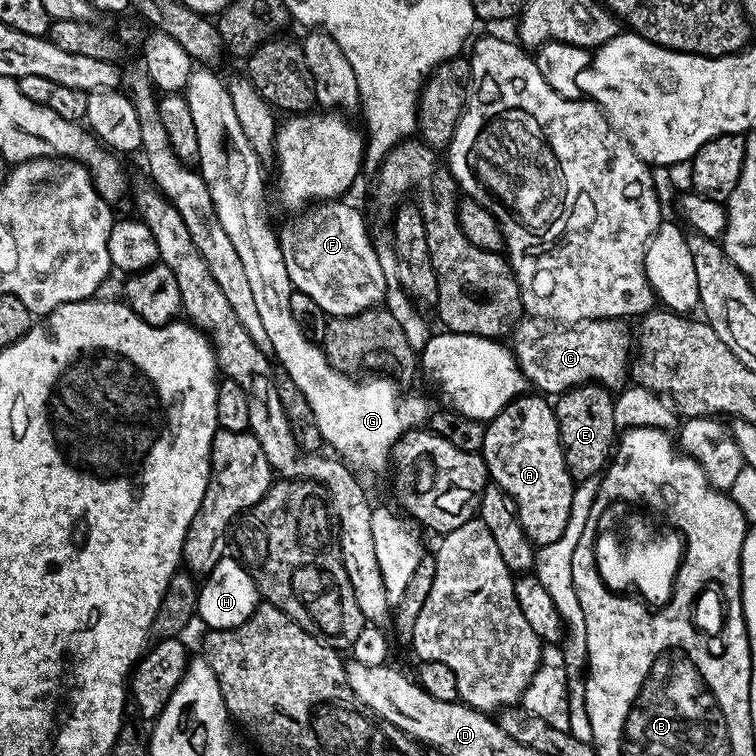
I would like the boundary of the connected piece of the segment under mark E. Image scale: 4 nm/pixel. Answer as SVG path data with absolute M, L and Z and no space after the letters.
M580 384L555 397L554 407L558 434L564 461L573 481L600 476L610 463L618 429L614 422L615 399L613 393L600 384Z

